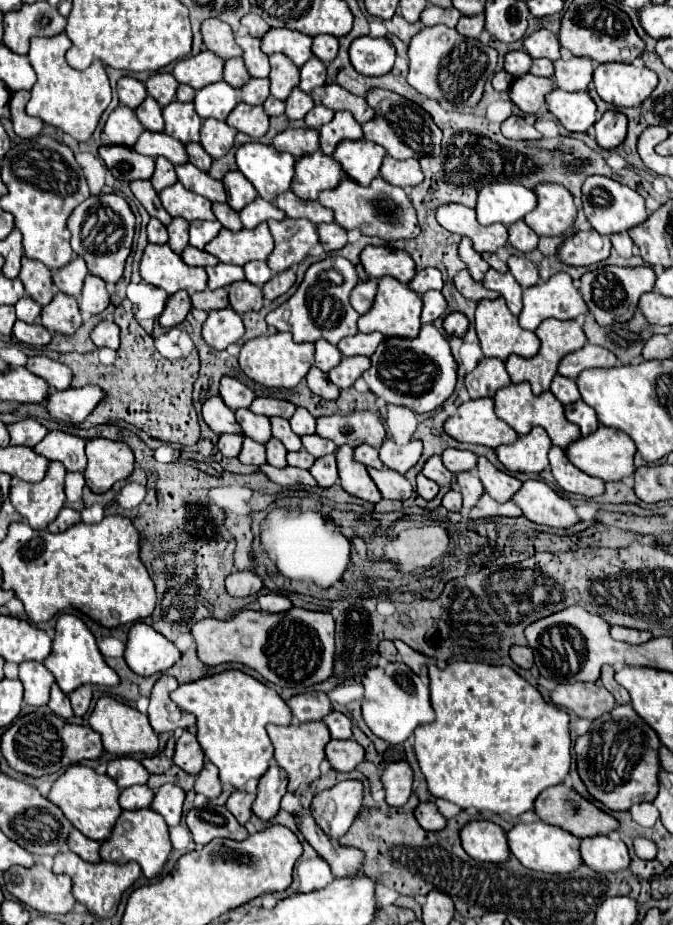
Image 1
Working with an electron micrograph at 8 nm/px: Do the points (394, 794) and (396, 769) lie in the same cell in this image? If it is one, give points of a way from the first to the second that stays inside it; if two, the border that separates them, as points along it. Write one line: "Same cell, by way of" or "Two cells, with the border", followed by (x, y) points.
Same cell, by way of (395, 782)

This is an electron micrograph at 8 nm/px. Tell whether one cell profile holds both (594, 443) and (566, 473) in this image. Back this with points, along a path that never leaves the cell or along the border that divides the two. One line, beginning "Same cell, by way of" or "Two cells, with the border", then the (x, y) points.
Two cells, with the border (565, 451), (565, 456), (573, 466), (579, 468), (581, 472), (589, 474), (589, 476), (601, 478), (606, 483)

